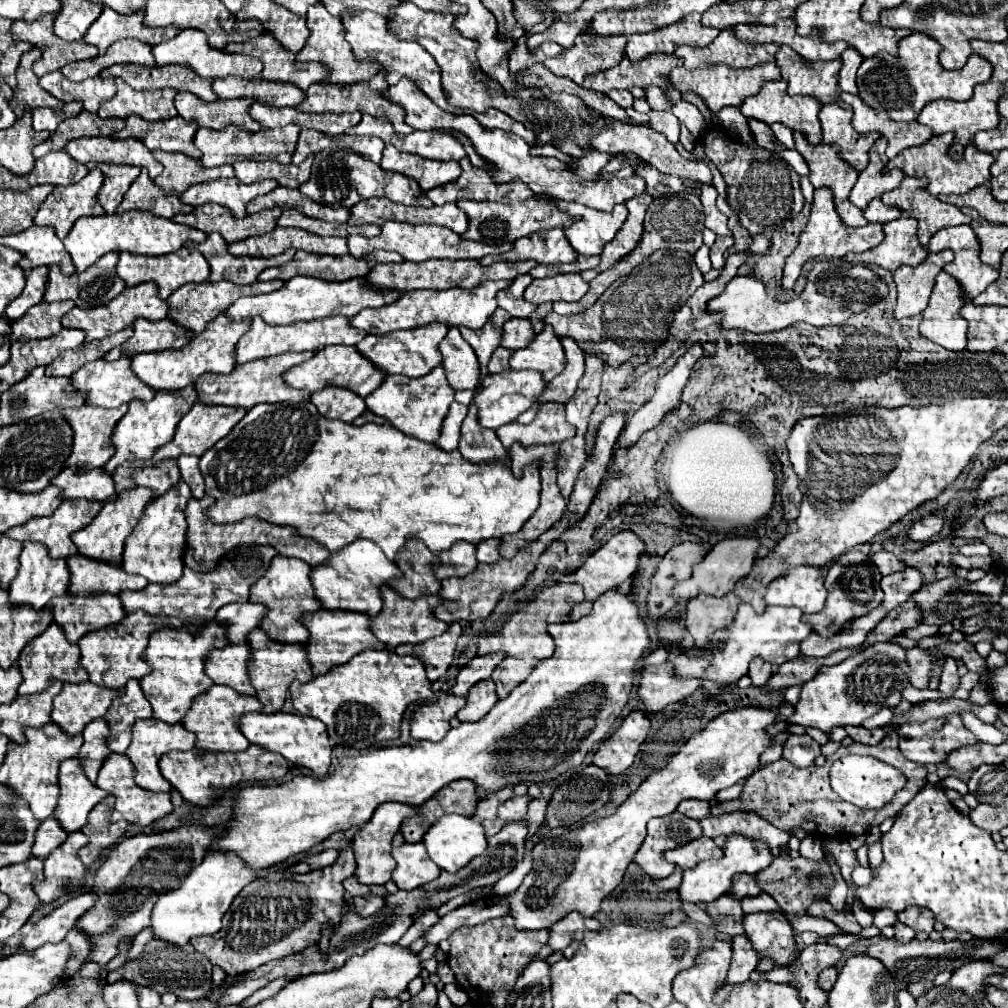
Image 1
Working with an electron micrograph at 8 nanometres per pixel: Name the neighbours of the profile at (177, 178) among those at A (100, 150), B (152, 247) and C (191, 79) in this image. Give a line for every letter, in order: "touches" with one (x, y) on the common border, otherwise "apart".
A: touches (159, 162)
B: apart
C: apart

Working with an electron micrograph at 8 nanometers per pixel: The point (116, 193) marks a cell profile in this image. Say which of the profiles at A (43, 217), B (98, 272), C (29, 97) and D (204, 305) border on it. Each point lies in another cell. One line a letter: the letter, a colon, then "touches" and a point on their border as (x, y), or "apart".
A: touches (99, 188)
B: apart
C: apart
D: apart

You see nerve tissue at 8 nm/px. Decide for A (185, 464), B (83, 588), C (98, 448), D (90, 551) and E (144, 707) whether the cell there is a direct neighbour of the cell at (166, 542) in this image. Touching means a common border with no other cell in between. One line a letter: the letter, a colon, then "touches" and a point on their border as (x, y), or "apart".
A: touches (187, 486)
B: touches (135, 574)
C: apart
D: touches (132, 530)
E: apart

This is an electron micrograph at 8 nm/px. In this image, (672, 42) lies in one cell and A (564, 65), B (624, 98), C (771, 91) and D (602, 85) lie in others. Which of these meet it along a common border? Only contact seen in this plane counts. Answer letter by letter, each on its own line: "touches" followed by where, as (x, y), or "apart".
A: touches (624, 46)
B: apart
C: apart
D: touches (647, 56)

